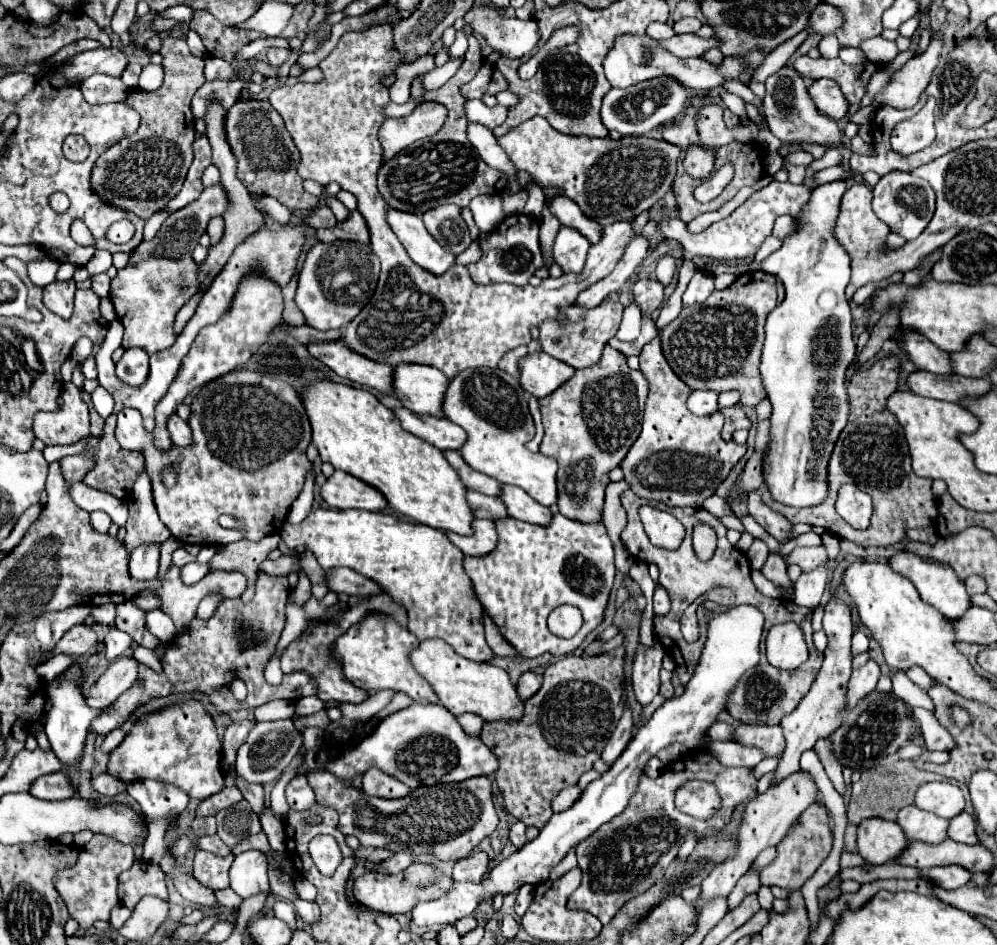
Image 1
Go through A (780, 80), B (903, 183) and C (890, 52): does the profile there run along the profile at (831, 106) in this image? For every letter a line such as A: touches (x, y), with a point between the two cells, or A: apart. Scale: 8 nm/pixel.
A: touches (817, 108)
B: apart
C: apart

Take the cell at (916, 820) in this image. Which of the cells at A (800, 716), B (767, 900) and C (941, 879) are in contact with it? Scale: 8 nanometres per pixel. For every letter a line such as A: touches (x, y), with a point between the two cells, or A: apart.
A: apart
B: apart
C: apart

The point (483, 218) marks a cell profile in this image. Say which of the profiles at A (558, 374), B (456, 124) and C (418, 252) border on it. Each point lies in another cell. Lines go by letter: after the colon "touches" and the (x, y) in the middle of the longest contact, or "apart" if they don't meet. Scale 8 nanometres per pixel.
A: apart
B: touches (482, 194)
C: apart

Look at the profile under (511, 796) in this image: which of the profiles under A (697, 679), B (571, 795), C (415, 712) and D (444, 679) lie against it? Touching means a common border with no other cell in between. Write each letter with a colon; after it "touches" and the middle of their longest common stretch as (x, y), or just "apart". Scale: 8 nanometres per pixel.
A: touches (547, 821)
B: touches (558, 794)
C: touches (491, 752)
D: touches (509, 719)

